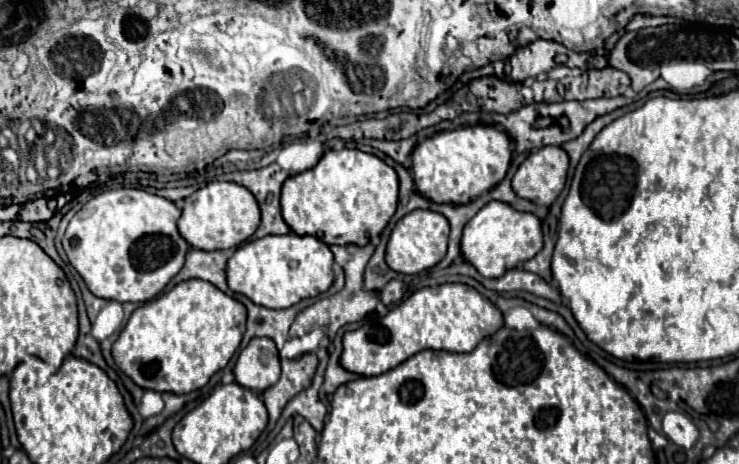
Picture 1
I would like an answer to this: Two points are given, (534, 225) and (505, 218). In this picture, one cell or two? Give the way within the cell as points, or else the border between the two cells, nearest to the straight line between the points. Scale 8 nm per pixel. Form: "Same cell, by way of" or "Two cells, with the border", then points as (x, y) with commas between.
Same cell, by way of (526, 221), (517, 229)

